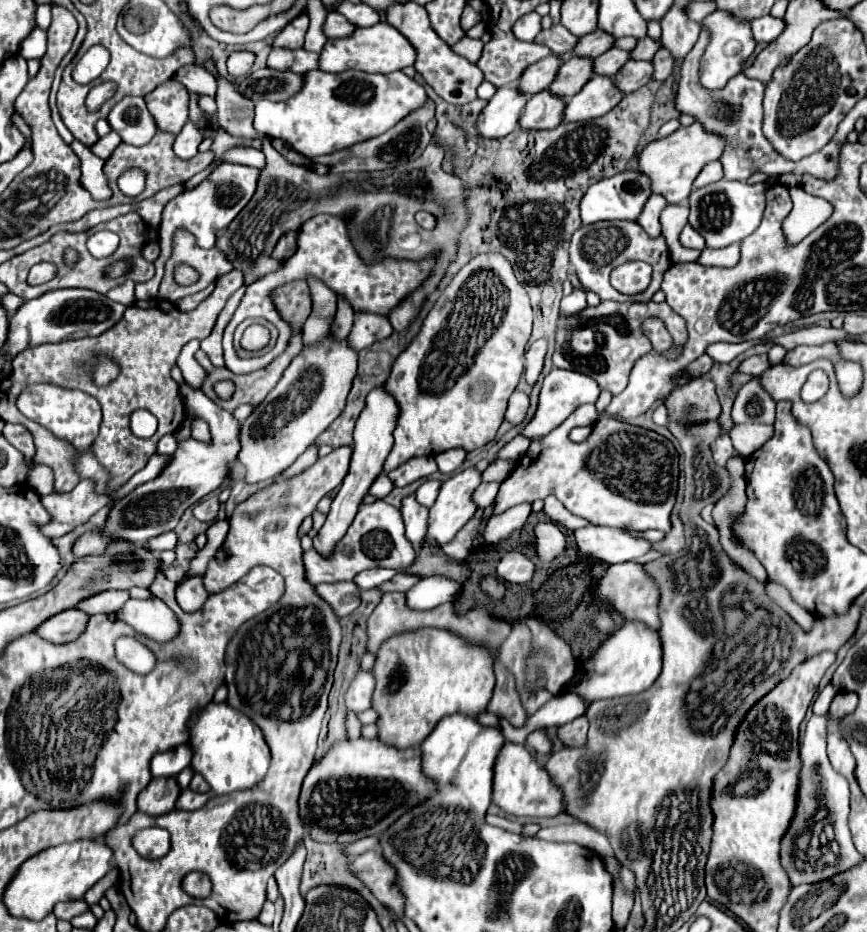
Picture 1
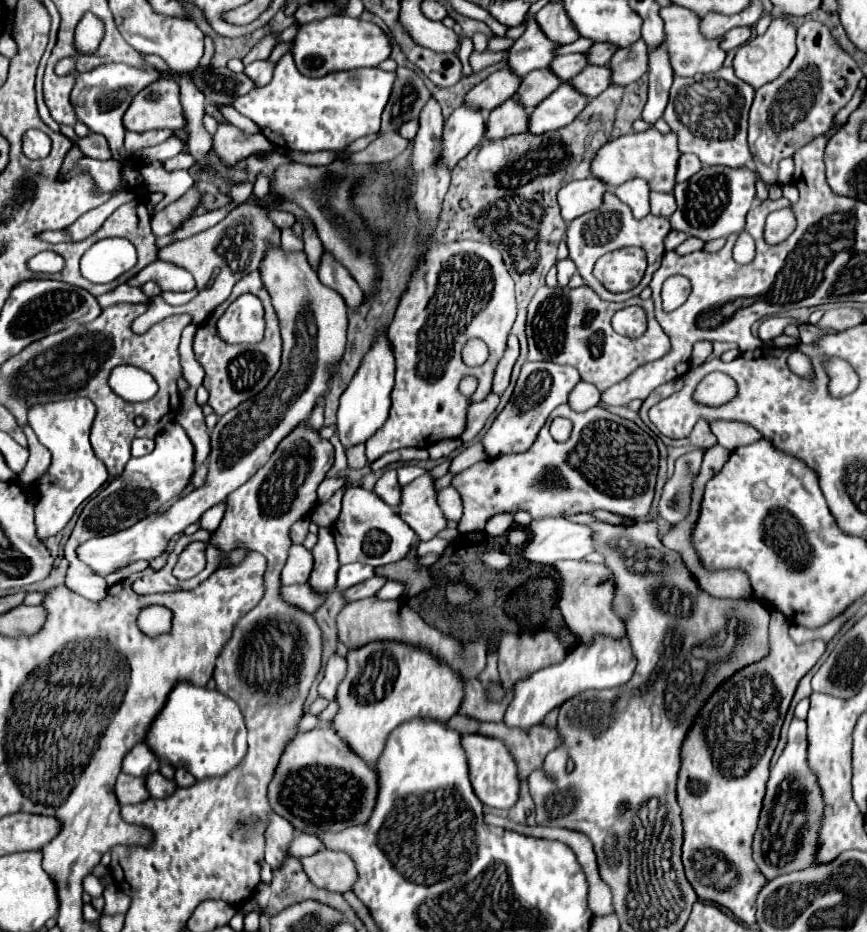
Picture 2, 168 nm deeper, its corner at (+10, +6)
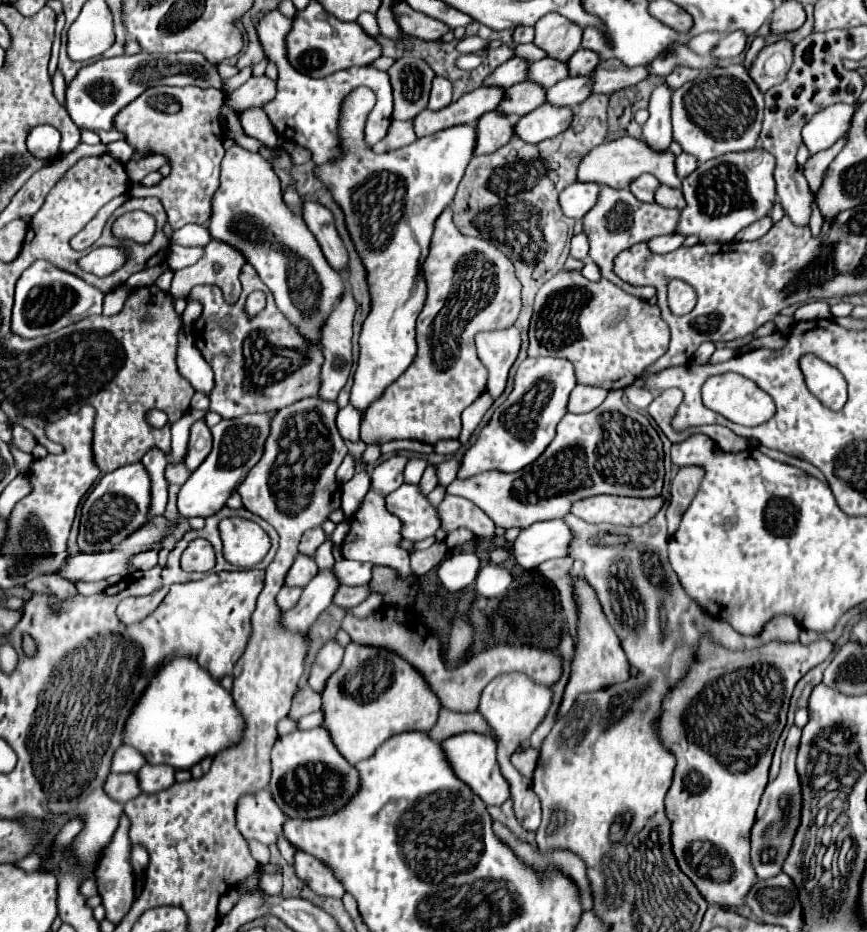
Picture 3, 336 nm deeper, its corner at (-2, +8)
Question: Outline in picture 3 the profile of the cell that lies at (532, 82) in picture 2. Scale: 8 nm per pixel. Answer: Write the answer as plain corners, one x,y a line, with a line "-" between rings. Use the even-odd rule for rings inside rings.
521,82
503,92
503,100
501,106
497,106
497,112
521,118
531,110
539,108
543,102
545,102
545,90
541,86
533,82

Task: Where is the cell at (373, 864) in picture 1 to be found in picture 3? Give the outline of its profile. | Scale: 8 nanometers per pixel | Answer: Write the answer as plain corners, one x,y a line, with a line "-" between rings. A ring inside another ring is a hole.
297,850
293,868
297,878
301,878
315,894
321,894
327,898
343,898
345,890
341,888
341,882
333,878
333,872
327,866
323,866
317,858

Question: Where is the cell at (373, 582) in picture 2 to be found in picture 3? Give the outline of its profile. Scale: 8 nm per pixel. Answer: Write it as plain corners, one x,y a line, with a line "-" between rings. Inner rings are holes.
339,586
337,594
333,596
333,604
345,610
361,604
369,596
369,586

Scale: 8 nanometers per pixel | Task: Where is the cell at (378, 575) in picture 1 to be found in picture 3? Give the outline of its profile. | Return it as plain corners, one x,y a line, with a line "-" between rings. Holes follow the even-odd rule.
341,560
335,562
333,574
337,574
337,582
345,586
365,586
371,578
371,564
369,562
353,562
353,560

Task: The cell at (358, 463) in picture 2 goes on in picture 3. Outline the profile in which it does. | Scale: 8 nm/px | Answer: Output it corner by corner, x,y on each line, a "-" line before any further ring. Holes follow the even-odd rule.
347,404
345,408
339,410
339,414
337,414
337,428
339,428
339,434
345,440
357,442
359,440
359,426
361,426
361,412
355,406

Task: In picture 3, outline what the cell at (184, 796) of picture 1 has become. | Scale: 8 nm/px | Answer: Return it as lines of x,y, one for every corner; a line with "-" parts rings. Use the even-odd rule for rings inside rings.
145,764
137,774
137,782
143,792
153,794
157,790
165,790
175,784
175,770
173,766
153,766

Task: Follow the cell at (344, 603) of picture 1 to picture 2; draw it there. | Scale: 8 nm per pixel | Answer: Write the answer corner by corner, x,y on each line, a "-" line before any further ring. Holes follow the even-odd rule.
293,584
293,586
283,586
281,588
281,594
283,598
297,606
297,608
303,608
307,612
315,612
321,604
325,604
325,594
319,594
315,592
309,584

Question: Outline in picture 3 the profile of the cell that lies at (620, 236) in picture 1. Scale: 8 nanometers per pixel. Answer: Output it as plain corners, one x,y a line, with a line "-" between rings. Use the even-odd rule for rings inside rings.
603,186
601,188
601,194
597,198
597,204
585,214
583,218
583,230
585,234
589,236
589,244
591,244
591,250
589,250
589,256
591,260
601,268
601,274
603,278
611,280
613,284
617,284
619,288
623,288
625,292
637,296
637,298
643,298
643,300
649,300
653,294
655,294
655,288
651,286
633,286
633,284
625,284
621,278
615,276
613,272
613,260
619,252
627,250
629,246
633,244
639,244
639,242
647,242
649,238
653,236
663,236
663,234
673,234
675,232
675,226
677,226
677,220
679,220
679,210
669,210
669,208
663,208
659,204
645,204
645,202
639,202
629,188
621,188
621,190
615,190
615,188
609,188
609,186

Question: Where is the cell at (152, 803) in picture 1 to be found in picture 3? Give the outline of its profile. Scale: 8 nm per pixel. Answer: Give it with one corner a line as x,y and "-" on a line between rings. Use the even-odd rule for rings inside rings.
109,774
105,780
105,794
115,802
125,804
141,794
141,788
133,774

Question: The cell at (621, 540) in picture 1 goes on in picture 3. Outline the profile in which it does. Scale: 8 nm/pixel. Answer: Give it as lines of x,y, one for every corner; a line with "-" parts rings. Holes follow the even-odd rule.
561,520
535,522
527,530
521,530
519,536
513,540
513,544
511,544
511,556
513,556
513,560
523,570
533,570
537,564
541,564
545,560
565,556
569,542
571,542
571,530
569,530
569,526
565,526
565,522
561,522

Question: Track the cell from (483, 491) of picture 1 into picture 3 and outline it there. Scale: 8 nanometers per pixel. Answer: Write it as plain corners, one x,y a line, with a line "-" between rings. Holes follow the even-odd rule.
447,494
443,502
437,506
437,512
441,518
441,530
445,530
445,534
457,528
467,528
477,538
493,538
493,532
495,532
493,520
485,516
481,508
477,508
473,502
461,496

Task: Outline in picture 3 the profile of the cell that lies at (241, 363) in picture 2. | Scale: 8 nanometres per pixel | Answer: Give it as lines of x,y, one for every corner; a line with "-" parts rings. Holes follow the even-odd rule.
245,264
241,268
241,300
227,304
217,286
195,286
187,302
197,300
203,306
201,316
193,322
195,326
195,346
201,356
209,362
215,372
215,386
207,394
209,410
217,412
221,418
237,418
245,414
273,412
283,406
289,406
305,396
317,396
319,390
319,372
323,362
311,362
311,380
309,380
309,340
289,324
285,314
277,310
271,292
259,280
253,266
-
253,290
261,290
267,296
267,306
261,314
249,318
245,314
245,300

